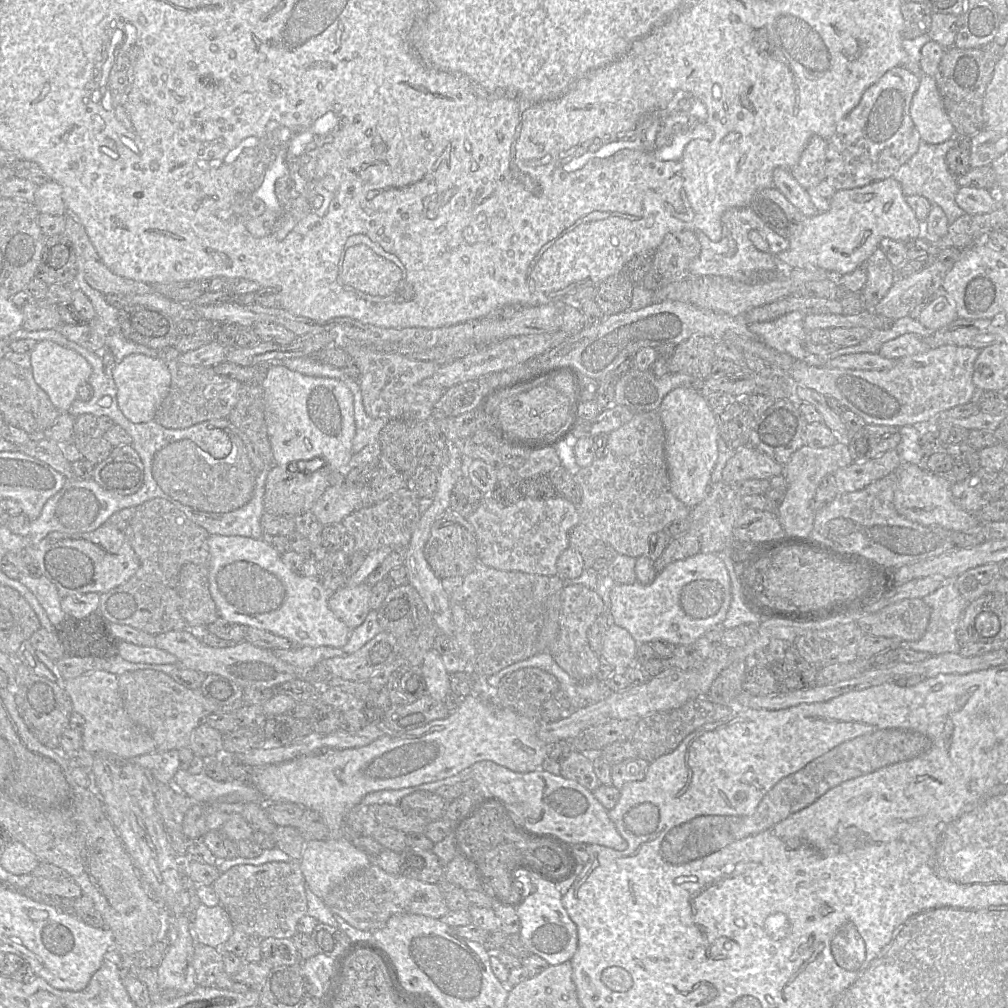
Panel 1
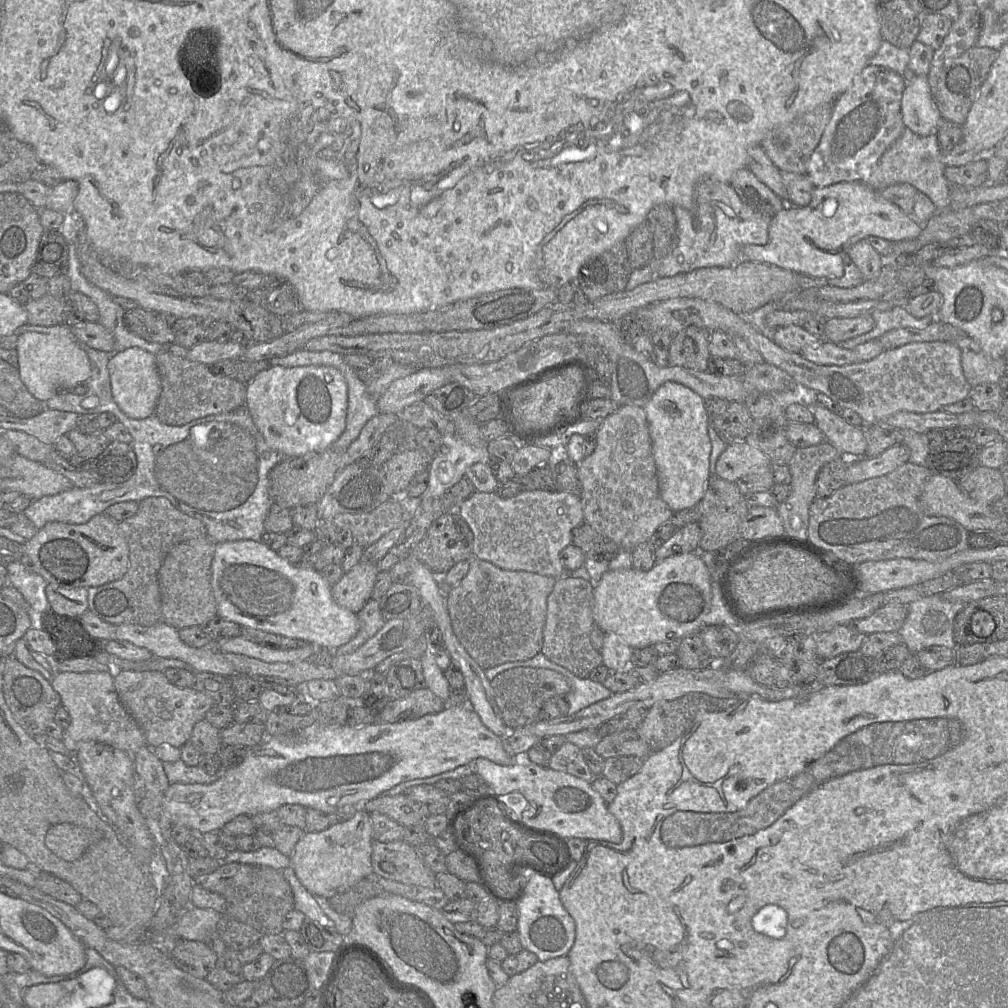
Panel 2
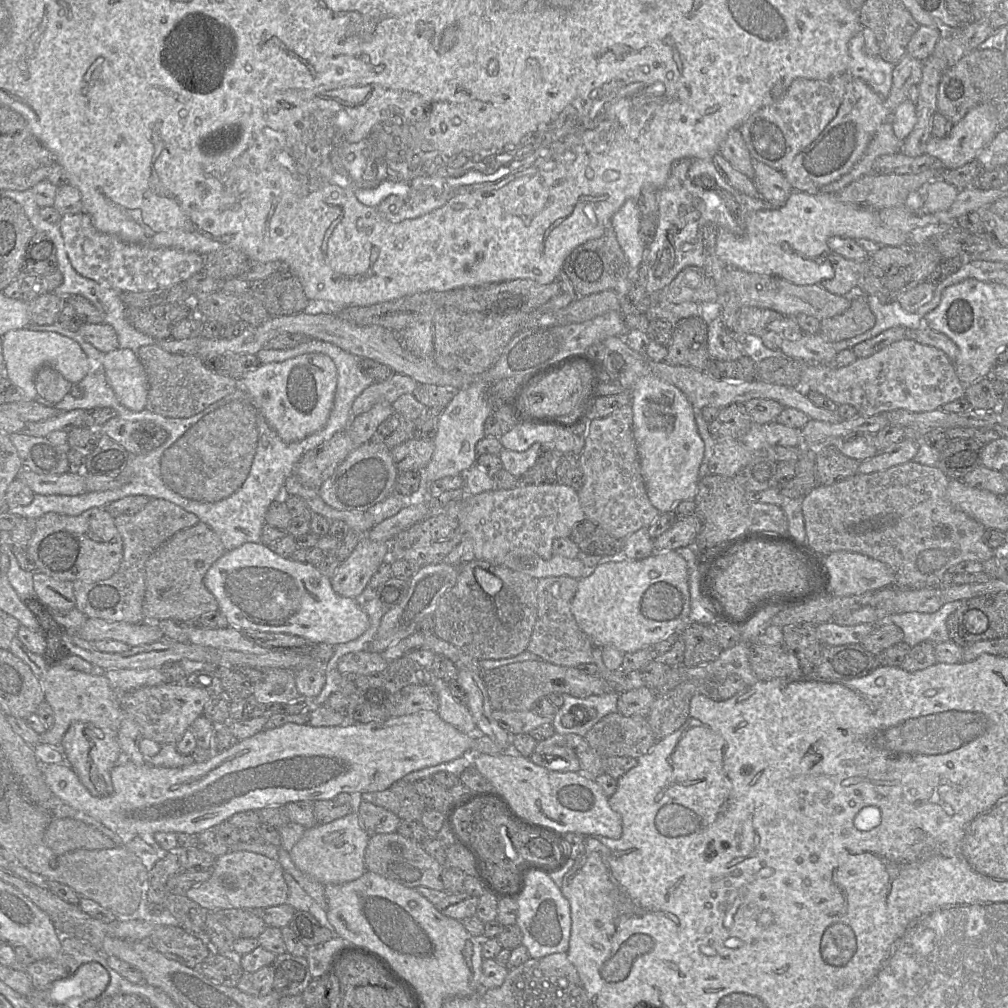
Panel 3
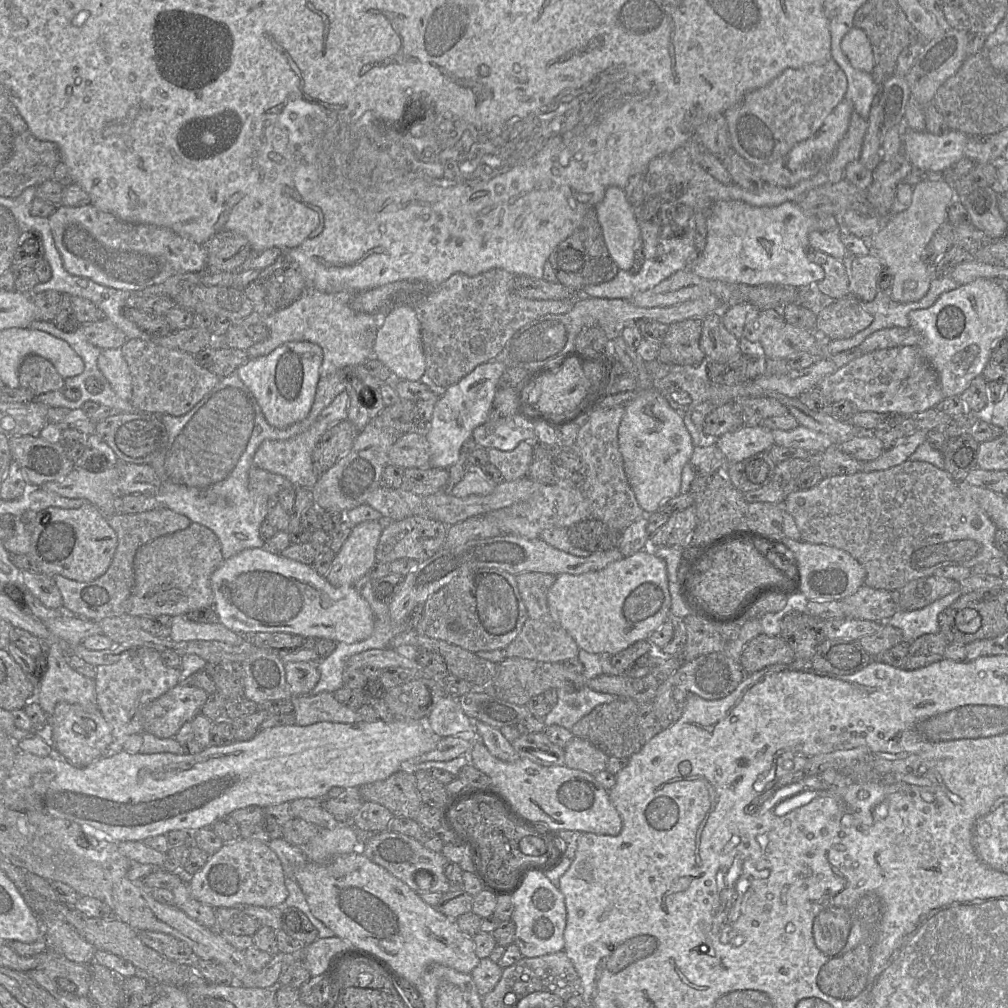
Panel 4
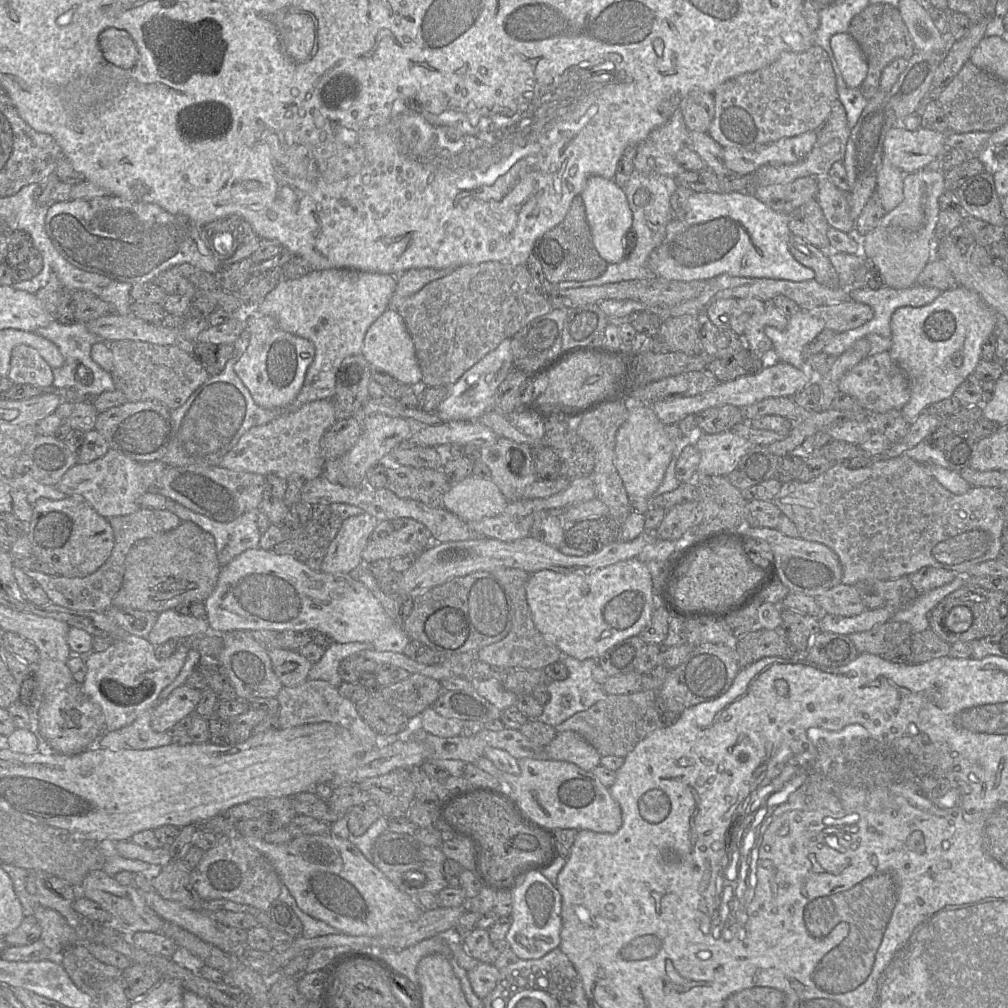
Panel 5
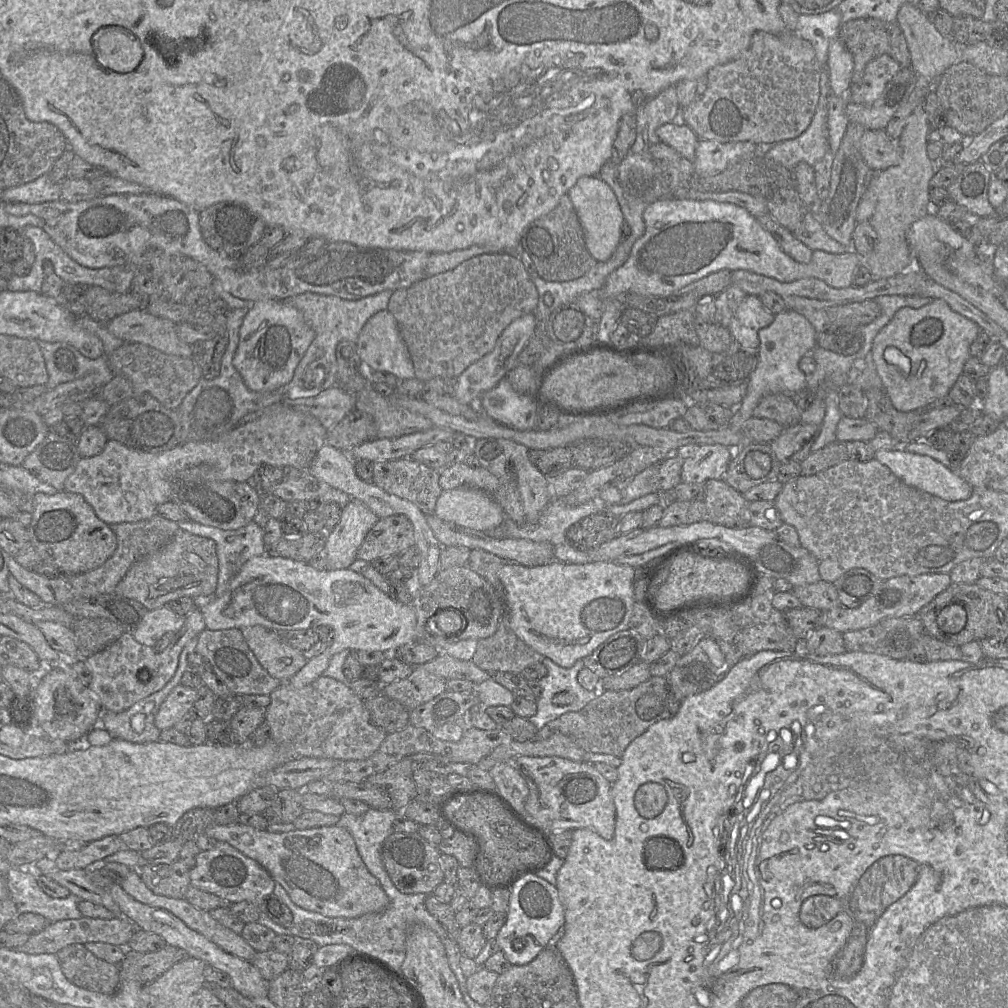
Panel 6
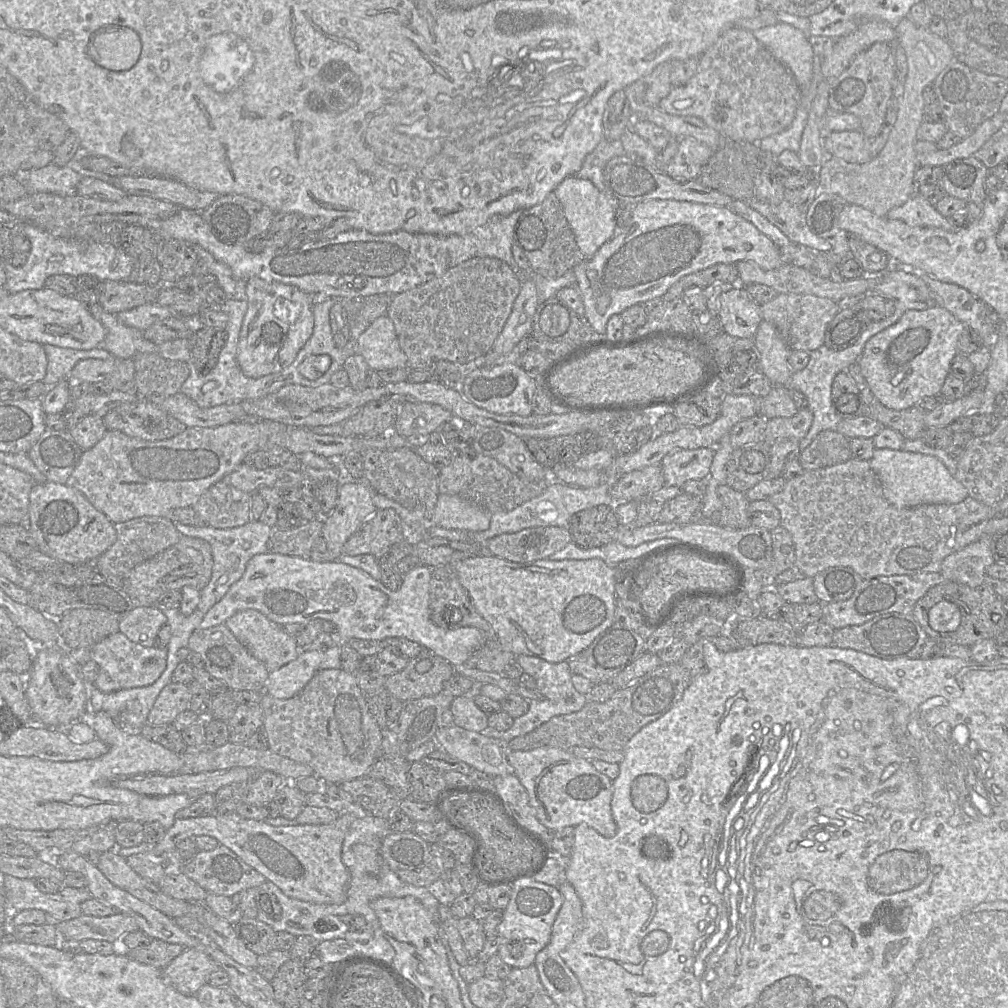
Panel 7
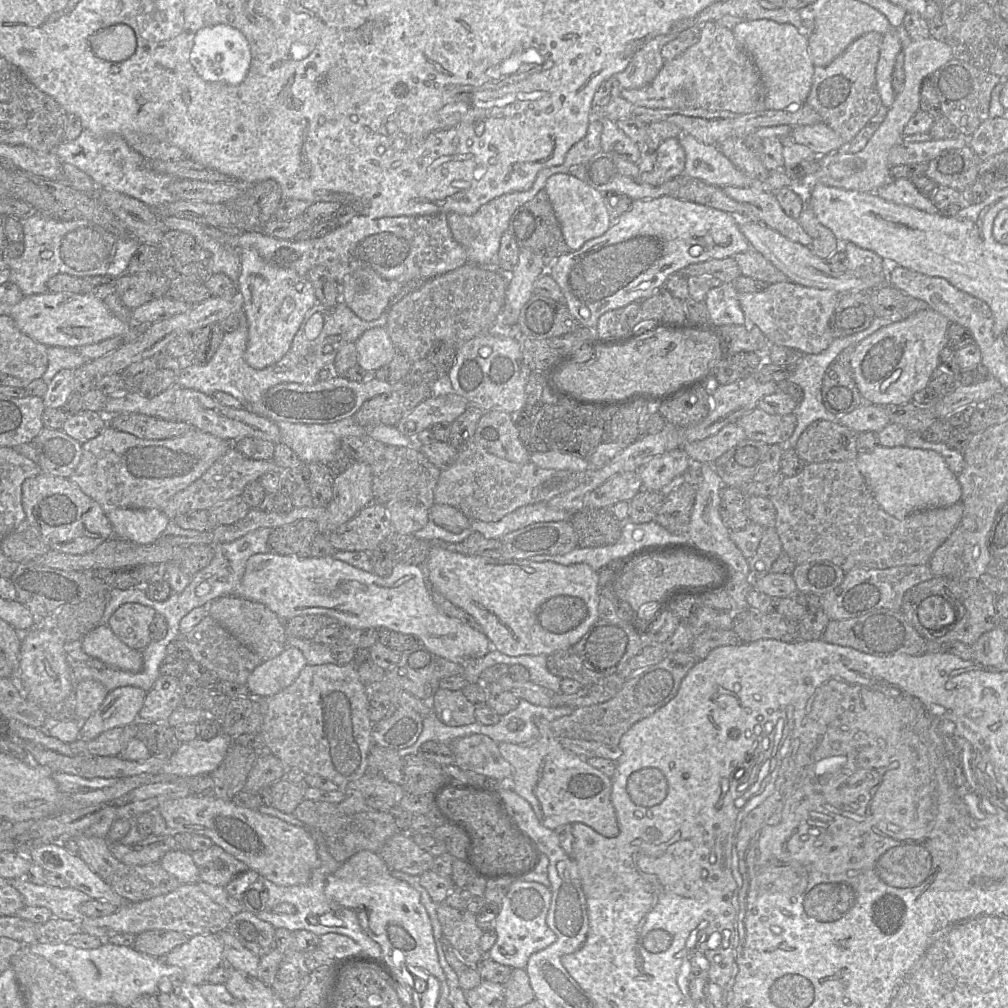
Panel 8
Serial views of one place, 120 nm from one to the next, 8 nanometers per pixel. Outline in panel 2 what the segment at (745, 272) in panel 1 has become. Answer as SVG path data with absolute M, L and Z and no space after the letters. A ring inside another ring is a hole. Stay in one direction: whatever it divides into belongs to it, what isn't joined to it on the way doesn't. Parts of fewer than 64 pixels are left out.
M704 179L697 183L694 194L694 208L672 206L676 217L676 241L669 253L656 262L655 277L672 277L700 268L733 267L743 261L741 249L744 245L764 245L768 242L771 217L760 213L745 203L735 189L726 182Z

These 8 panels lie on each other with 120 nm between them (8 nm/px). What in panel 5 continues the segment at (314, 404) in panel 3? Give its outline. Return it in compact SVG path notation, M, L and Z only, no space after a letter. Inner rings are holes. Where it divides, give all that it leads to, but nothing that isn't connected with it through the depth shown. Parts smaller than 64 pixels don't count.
M258 311L249 313L245 324L250 332L249 345L235 363L235 373L260 407L274 409L292 403L303 387L307 369L313 362L314 344L280 329L273 317Z

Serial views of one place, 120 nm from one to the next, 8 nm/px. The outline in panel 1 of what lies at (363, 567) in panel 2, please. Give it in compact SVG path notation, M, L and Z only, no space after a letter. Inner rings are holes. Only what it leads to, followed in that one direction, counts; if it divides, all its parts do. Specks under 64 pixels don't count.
M366 583L354 587L343 586L331 593L328 606L337 619L353 630L364 622L371 610L371 592L372 587Z

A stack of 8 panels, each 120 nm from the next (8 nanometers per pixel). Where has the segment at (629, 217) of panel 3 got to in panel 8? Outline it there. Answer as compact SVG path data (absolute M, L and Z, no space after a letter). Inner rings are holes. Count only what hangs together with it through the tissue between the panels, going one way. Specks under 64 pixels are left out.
M555 173L547 179L544 190L561 225L564 239L572 251L580 249L588 240L603 235L611 226L603 193L585 181L570 174Z

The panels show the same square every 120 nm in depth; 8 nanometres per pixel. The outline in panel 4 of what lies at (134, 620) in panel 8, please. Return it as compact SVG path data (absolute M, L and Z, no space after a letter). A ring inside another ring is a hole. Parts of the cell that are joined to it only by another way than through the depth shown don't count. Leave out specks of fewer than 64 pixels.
M183 615L172 617L171 634L173 641L216 640L231 645L242 642L242 635L231 631L221 623L196 623Z

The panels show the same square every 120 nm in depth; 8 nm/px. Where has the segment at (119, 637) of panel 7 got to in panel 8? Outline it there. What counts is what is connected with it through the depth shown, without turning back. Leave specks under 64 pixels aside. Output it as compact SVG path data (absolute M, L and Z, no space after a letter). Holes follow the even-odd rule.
M99 625L82 638L82 649L93 659L102 661L106 666L129 671L140 672L143 668L143 657L139 650L135 650L123 643L108 625Z

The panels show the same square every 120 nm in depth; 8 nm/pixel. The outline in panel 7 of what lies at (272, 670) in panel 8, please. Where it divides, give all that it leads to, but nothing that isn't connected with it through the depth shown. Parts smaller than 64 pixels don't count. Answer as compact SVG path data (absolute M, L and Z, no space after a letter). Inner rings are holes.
M301 649L298 657L269 673L264 693L289 699L301 692L320 669L324 651Z

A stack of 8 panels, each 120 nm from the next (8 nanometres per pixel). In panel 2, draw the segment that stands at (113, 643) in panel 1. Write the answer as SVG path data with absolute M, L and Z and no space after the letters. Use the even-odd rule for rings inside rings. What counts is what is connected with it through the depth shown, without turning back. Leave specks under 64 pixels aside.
M53 611L43 614L41 629L47 632L54 644L54 662L94 657L104 650L107 641L92 637L84 628L80 617L59 615Z

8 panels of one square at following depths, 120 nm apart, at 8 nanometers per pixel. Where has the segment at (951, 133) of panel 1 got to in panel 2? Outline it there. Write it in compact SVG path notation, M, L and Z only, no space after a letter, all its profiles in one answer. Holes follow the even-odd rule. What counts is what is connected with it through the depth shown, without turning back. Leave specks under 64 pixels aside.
M927 75L915 77L905 88L901 109L905 127L919 136L936 134L939 123L943 120L931 93Z

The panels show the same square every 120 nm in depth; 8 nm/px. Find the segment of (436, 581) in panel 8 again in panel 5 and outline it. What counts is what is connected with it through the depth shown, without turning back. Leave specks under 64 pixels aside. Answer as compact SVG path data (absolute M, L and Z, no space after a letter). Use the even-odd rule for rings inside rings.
M638 558L620 561L590 573L564 574L540 570L530 574L526 583L526 600L536 629L564 656L580 661L597 659L617 643L638 636L650 622L657 599L663 607L660 591L655 595L646 563Z

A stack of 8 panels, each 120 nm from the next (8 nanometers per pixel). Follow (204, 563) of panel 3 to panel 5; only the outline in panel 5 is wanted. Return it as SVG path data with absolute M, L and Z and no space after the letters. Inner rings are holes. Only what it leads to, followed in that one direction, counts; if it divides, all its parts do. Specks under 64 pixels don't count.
M181 522L173 530L139 540L131 547L125 561L123 582L112 605L163 612L183 603L204 603L216 587L221 568L214 537L193 522Z

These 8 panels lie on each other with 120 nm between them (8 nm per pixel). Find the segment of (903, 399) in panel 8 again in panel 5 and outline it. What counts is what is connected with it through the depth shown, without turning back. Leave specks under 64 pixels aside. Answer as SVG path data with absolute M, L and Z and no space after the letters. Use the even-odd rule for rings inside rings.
M956 286L945 290L932 303L923 307L905 306L898 308L891 318L890 356L904 371L910 385L910 399L901 409L909 424L912 424L927 406L953 396L955 390L964 380L973 374L982 359L982 345L985 340L996 333L997 313L976 292L965 287Z

